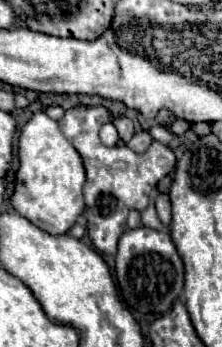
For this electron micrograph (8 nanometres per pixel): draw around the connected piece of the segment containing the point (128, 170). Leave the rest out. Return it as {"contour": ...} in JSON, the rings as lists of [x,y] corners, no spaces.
{"contour":[[[101,105],[75,107],[75,109],[65,111],[65,117],[61,119],[59,127],[61,127],[63,135],[73,143],[73,147],[79,151],[85,171],[87,171],[87,181],[83,185],[83,195],[85,195],[85,213],[83,215],[87,219],[89,237],[97,251],[113,255],[117,251],[119,237],[127,229],[125,221],[127,221],[129,211],[147,209],[153,187],[175,169],[177,159],[173,155],[173,151],[159,141],[153,141],[151,147],[141,155],[131,151],[127,145],[105,147],[99,139],[99,127],[109,121],[111,121],[111,115]]]}

